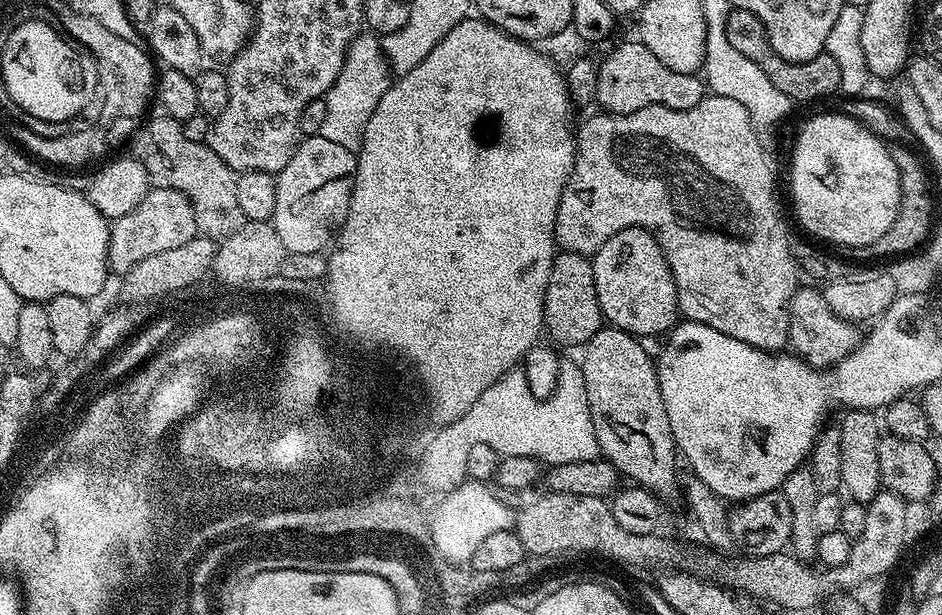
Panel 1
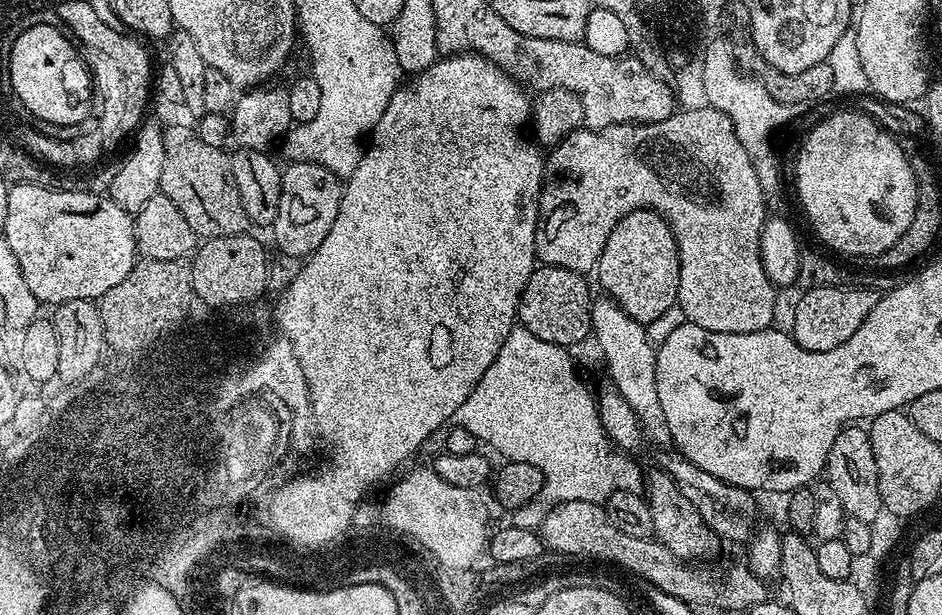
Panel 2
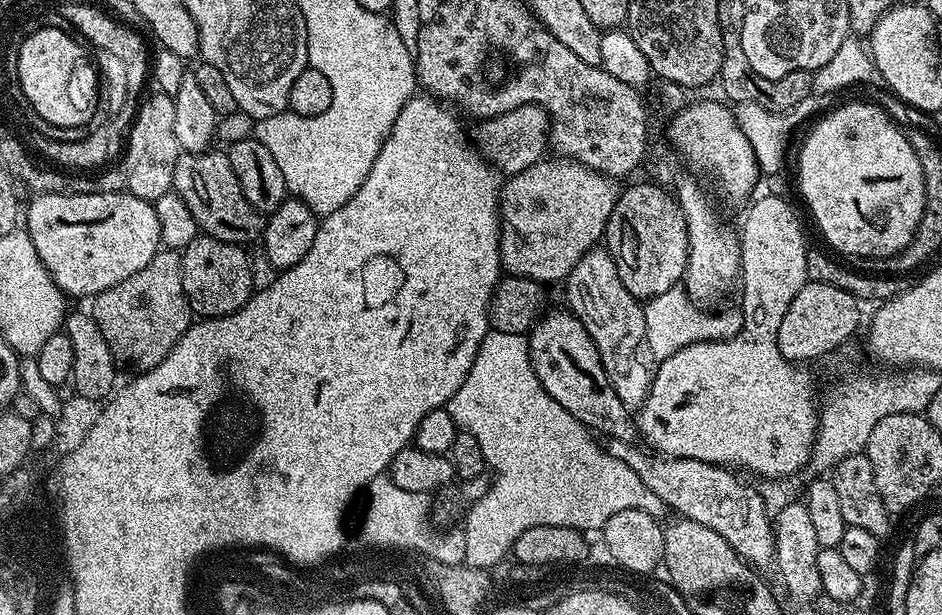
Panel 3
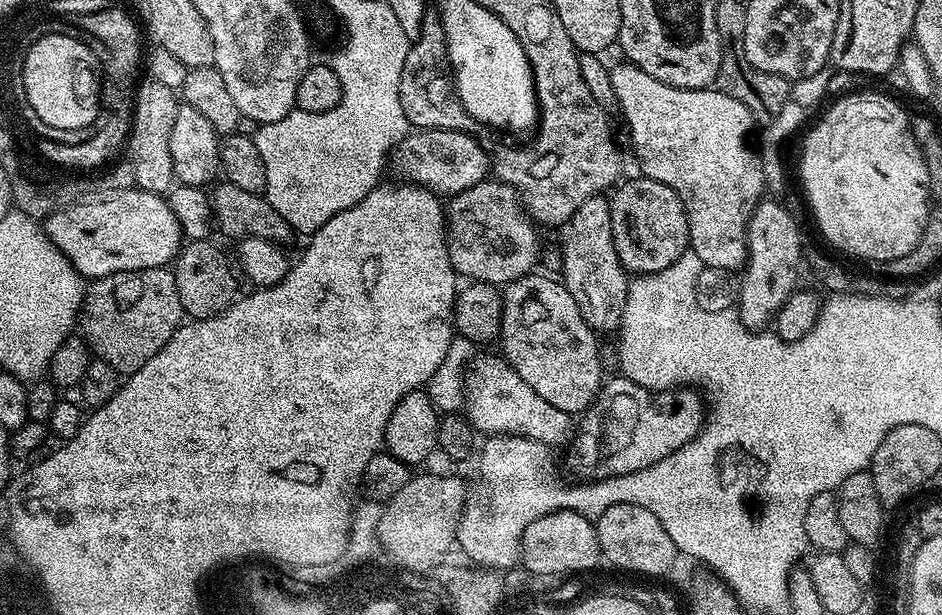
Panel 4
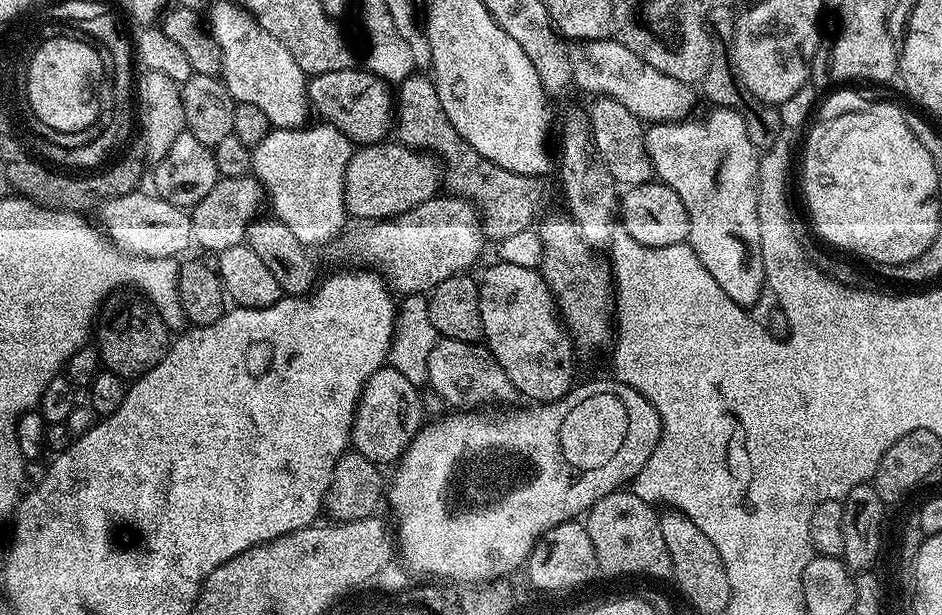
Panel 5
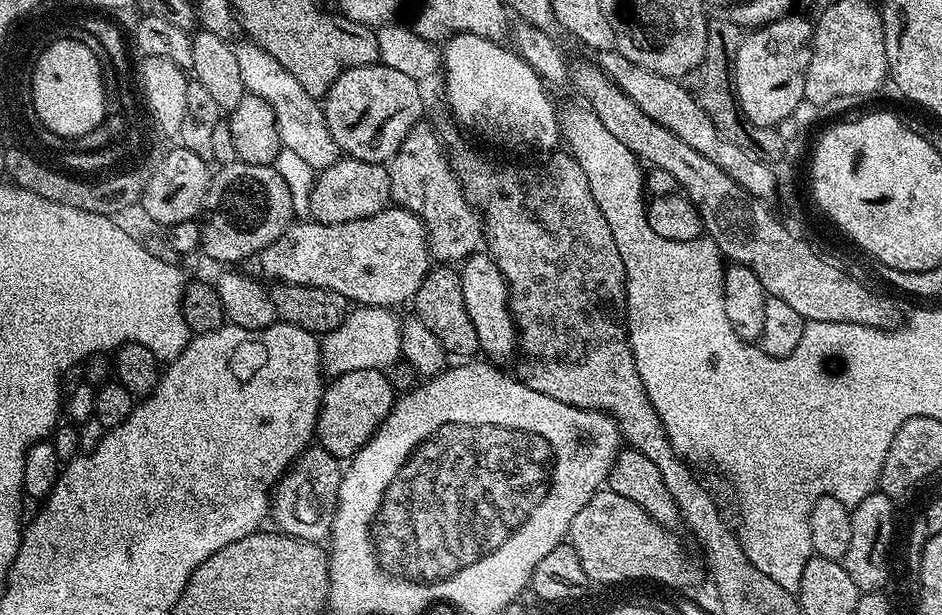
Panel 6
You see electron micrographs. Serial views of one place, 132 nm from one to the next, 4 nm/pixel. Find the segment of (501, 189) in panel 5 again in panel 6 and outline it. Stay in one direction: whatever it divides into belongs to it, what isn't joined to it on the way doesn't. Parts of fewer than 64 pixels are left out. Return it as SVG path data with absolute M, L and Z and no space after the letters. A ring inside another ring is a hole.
M427 122L415 124L406 134L406 142L395 152L387 165L390 178L391 203L410 210L424 224L428 232L428 251L440 262L463 262L481 251L484 239L484 222L472 207L458 182L438 137Z

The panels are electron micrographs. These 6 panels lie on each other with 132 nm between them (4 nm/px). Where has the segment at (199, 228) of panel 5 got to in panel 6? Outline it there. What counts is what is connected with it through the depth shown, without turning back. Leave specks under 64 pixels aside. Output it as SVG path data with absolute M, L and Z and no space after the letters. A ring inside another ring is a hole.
M253 164L223 165L213 175L208 193L204 199L204 211L200 225L200 247L201 253L205 252L212 260L224 264L220 266L236 266L239 260L251 261L257 252L261 252L270 242L277 240L283 232L294 222L292 211L292 195L290 186L282 182L282 174L278 174L275 166L254 166Z

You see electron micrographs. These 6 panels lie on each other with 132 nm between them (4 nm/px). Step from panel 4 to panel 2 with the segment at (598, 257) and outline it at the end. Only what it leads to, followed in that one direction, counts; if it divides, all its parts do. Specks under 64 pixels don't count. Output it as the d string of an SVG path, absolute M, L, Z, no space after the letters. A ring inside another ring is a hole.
M609 296L597 297L592 304L592 336L604 354L604 362L613 382L613 389L622 394L640 419L645 437L656 444L656 448L671 451L675 444L670 434L669 422L665 410L658 402L656 351L655 345L648 339L645 325L630 318L628 314Z

